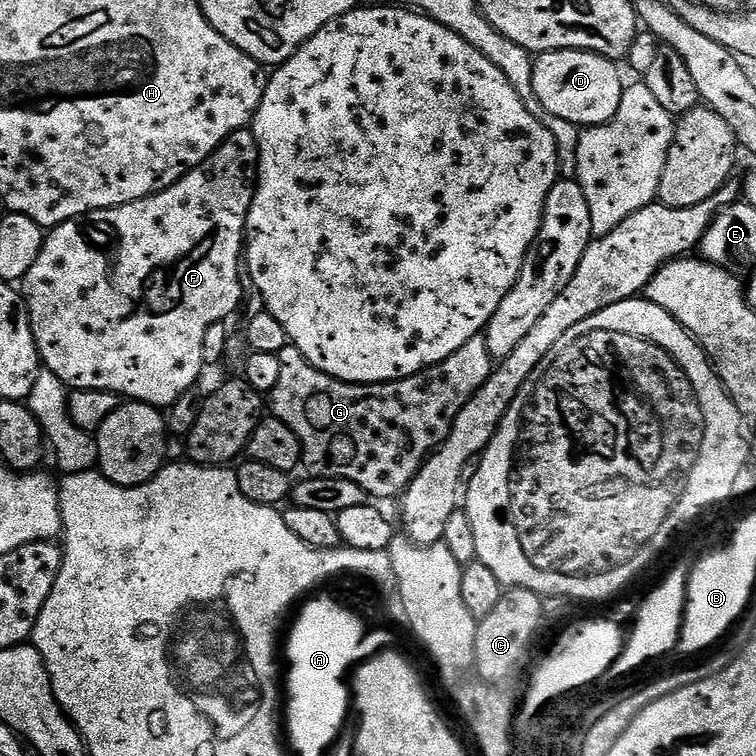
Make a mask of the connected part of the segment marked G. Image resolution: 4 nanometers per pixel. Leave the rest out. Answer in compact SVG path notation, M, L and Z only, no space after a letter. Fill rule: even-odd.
M483 335L470 338L466 346L450 354L450 358L441 364L386 384L348 384L345 380L335 380L309 364L308 359L291 346L283 348L278 355L282 374L278 386L274 386L270 394L270 412L275 419L294 430L304 451L302 464L305 469L308 467L307 475L349 480L377 501L399 497L407 489L409 482L419 474L426 457L435 452L450 434L454 418L458 418L462 406L474 398L476 391L490 378L494 367Z

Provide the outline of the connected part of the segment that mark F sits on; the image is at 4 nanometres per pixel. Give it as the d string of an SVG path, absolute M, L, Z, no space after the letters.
M251 127L238 130L206 158L194 170L190 170L181 180L174 182L166 190L153 196L142 198L138 202L130 202L126 206L107 208L97 212L87 212L73 220L67 220L51 229L45 235L42 254L38 254L38 262L30 266L30 274L22 281L22 295L28 305L28 317L32 323L32 333L36 349L40 355L40 363L47 371L52 372L69 390L102 390L113 392L115 396L128 402L150 404L161 410L171 409L184 395L191 393L196 387L196 379L200 371L206 368L204 363L204 343L206 330L210 326L227 321L228 315L240 304L240 299L246 296L246 291L240 284L242 271L242 253L246 248L246 233L244 227L248 221L248 211L256 193L256 168L260 165L258 142L254 138Z

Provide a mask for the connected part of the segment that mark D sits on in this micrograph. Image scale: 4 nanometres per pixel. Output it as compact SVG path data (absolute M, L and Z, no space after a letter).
M563 48L557 52L541 52L535 57L534 94L538 94L538 102L550 110L550 114L558 114L558 118L566 118L566 122L577 126L607 124L615 118L622 101L622 94L626 87L625 81L620 81L620 72L613 61L607 60L596 52L582 52L578 48Z

